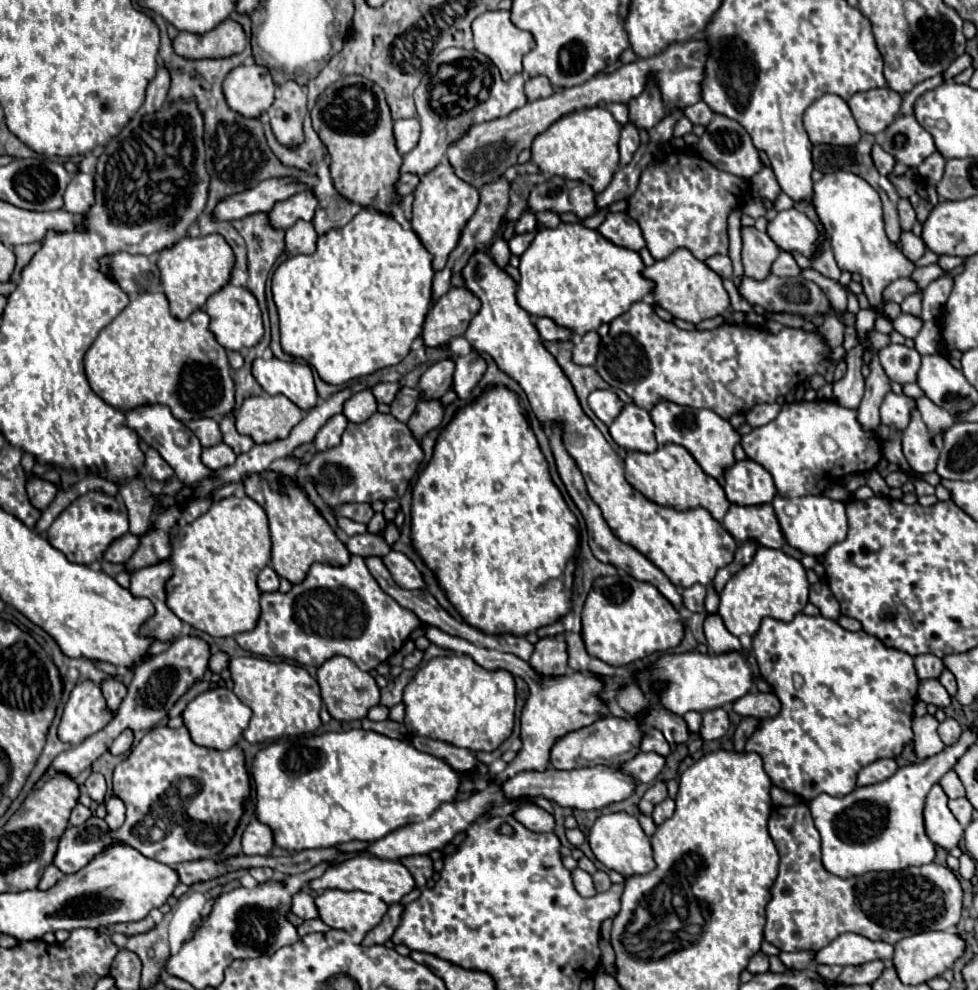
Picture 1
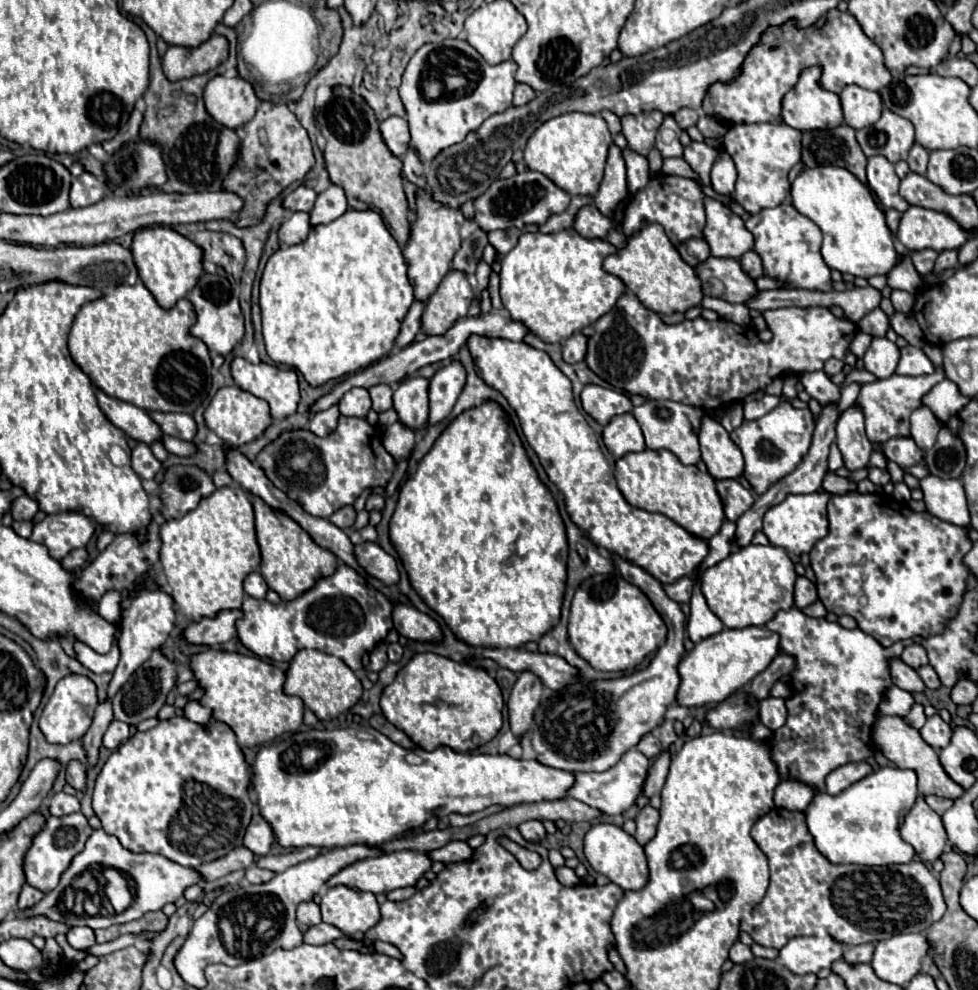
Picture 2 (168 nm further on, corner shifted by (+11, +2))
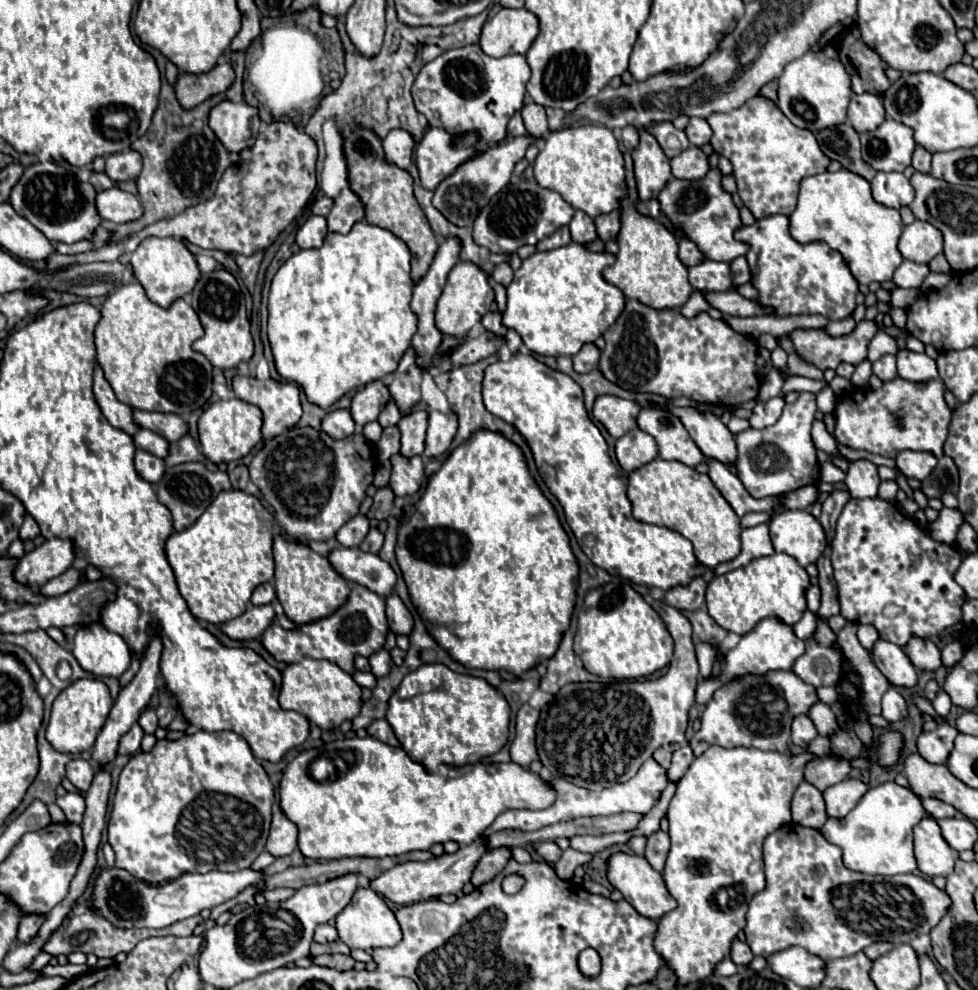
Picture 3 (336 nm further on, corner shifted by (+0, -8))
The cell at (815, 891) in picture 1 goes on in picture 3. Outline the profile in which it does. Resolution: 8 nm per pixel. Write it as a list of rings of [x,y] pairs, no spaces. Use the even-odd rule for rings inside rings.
[[[788,823],[774,831],[764,841],[764,875],[766,887],[758,891],[748,903],[746,913],[746,943],[754,955],[768,957],[790,945],[804,947],[810,955],[820,959],[838,959],[862,951],[870,943],[890,941],[894,945],[910,943],[920,933],[930,929],[944,917],[950,907],[950,899],[944,891],[932,885],[932,881],[906,873],[906,875],[866,875],[850,871],[842,863],[840,847],[828,843],[820,831]]]

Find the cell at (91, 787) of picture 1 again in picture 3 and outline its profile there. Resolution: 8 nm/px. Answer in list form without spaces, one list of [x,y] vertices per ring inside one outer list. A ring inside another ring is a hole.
[[[72,759],[66,765],[66,777],[78,791],[88,791],[94,779],[94,767],[86,759]]]

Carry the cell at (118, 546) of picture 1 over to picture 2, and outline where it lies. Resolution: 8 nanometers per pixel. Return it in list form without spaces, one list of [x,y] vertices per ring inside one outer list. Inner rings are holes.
[[[73,549],[73,553],[69,553],[69,557],[61,559],[61,565],[65,565],[65,569],[69,571],[79,571],[89,559],[87,549]]]

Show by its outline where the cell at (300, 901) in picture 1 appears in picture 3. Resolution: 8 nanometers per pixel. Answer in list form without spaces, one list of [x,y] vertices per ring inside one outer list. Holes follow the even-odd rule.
[[[320,925],[314,933],[314,941],[316,943],[330,943],[330,941],[338,941],[338,933],[334,929],[334,925]]]

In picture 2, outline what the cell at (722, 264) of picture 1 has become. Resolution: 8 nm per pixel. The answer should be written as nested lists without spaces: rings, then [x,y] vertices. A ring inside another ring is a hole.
[[[693,239],[693,241],[685,241],[685,245],[679,245],[677,247],[681,257],[691,265],[691,267],[697,267],[699,263],[707,261],[711,257],[711,249],[709,245],[703,241],[703,239]]]

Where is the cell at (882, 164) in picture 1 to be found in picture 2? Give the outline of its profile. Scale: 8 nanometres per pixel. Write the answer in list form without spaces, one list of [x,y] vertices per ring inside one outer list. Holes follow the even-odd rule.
[[[883,155],[869,157],[867,181],[885,207],[893,207],[901,213],[909,209],[909,203],[899,195],[899,179],[893,171],[893,163],[889,163]]]

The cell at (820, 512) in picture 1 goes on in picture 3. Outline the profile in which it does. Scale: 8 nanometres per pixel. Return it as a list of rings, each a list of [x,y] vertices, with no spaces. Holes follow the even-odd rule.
[[[782,511],[768,527],[774,551],[794,557],[802,567],[816,563],[826,547],[824,529],[808,511]]]

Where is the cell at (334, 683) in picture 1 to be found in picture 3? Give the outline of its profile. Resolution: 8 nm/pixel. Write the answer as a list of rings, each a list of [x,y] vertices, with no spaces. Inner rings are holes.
[[[310,657],[286,665],[286,669],[282,671],[278,701],[282,709],[302,713],[310,723],[318,725],[320,729],[336,729],[342,721],[354,719],[362,705],[360,687],[352,679],[352,675],[336,667],[336,663],[316,661]]]

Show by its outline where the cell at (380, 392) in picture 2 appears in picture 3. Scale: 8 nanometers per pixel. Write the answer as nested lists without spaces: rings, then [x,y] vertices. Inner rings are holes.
[[[388,403],[386,405],[386,409],[380,413],[380,417],[378,417],[378,423],[382,425],[382,427],[390,427],[390,425],[398,425],[398,421],[402,419],[402,415],[400,415],[400,411],[398,411],[398,407],[396,407],[396,403]]]

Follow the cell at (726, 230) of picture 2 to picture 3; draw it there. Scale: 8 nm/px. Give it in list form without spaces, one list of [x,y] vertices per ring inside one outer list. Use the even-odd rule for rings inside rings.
[[[718,155],[710,157],[710,171],[702,179],[698,179],[698,181],[670,179],[666,183],[666,187],[660,191],[658,203],[660,203],[660,211],[672,223],[672,227],[676,231],[682,231],[690,241],[694,241],[706,259],[730,263],[732,259],[736,259],[736,257],[744,255],[744,251],[748,251],[748,247],[744,247],[744,243],[734,239],[734,231],[736,231],[736,227],[742,225],[742,221],[740,221],[738,207],[734,205],[730,193],[726,193],[722,187]]]

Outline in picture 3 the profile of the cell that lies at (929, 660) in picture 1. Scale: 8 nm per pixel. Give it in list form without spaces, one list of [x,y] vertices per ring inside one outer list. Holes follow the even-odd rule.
[[[910,637],[904,651],[916,669],[936,671],[942,665],[940,649],[936,647],[934,639],[930,639],[930,637]]]

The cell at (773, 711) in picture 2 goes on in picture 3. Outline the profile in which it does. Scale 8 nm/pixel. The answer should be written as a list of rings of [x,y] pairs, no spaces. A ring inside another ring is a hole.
[[[800,715],[792,721],[792,743],[798,747],[808,747],[810,741],[814,741],[818,737],[816,725],[812,723],[812,719],[808,715]]]

